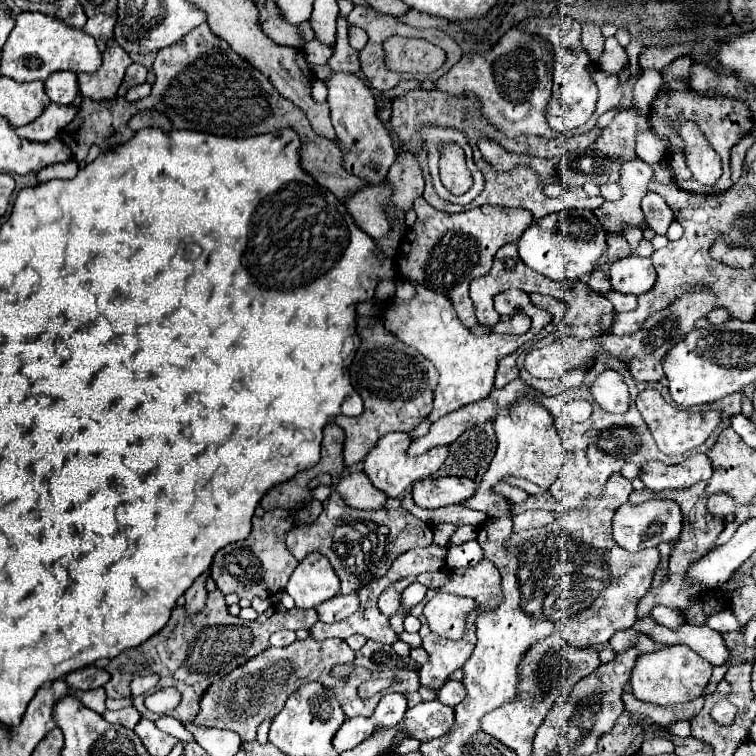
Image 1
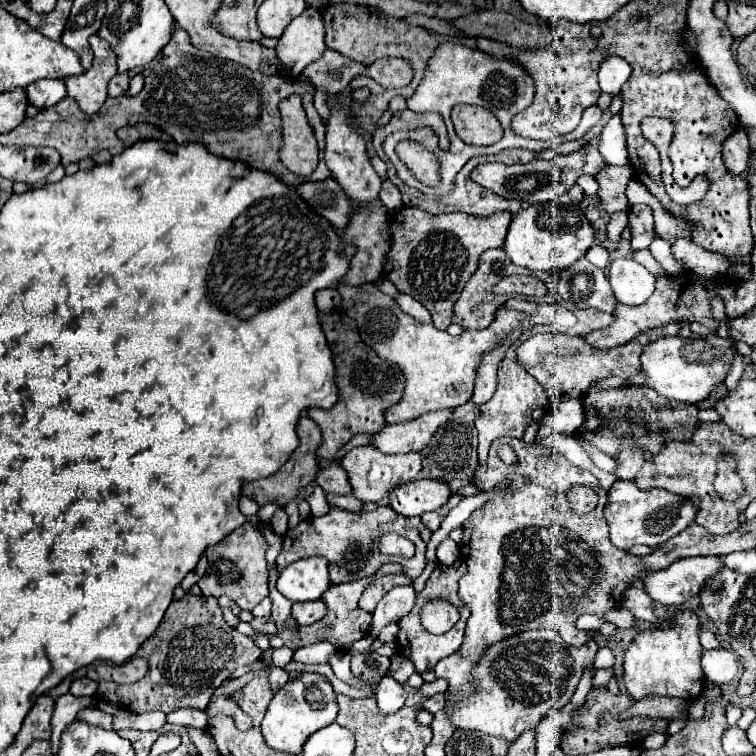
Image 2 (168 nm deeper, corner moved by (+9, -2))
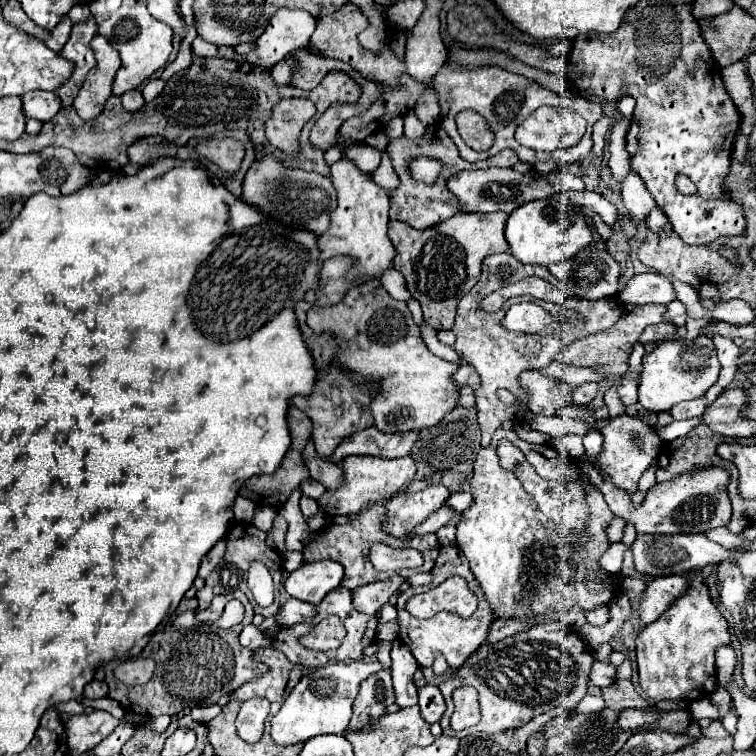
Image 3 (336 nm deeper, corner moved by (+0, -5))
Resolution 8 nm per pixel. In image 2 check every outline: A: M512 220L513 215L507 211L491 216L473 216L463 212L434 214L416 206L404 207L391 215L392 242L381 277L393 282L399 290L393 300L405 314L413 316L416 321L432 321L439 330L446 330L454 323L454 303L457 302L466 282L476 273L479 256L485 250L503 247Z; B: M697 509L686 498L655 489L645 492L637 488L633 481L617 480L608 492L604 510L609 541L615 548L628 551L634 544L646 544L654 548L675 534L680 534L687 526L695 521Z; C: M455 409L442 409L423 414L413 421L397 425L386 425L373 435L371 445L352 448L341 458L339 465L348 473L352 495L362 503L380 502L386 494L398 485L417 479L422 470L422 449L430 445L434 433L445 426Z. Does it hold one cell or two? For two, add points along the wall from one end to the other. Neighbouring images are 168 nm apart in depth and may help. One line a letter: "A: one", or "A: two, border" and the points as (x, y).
A: two, border (398, 291), (411, 295), (430, 314), (431, 320)
B: one
C: two, border (371, 445), (375, 445), (387, 454), (410, 451), (420, 452)

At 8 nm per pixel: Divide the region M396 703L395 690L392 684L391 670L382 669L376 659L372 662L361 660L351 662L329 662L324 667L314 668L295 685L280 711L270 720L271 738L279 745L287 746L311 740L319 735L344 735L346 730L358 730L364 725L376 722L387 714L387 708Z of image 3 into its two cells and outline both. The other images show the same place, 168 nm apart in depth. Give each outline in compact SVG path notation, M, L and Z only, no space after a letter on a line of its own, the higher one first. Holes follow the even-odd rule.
M376 659L369 663L363 663L361 660L351 662L329 662L326 663L324 667L314 668L311 673L307 673L302 677L299 684L295 685L295 688L292 689L287 699L282 703L280 711L271 718L271 738L273 738L275 743L287 746L300 742L305 744L305 741L311 740L312 737L319 735L344 735L351 720L352 705L355 698L358 697L362 681L367 680L368 676L381 671L381 668L381 663Z
M391 670L370 675L362 681L358 697L352 705L352 716L347 730L358 730L376 722L387 714L387 708L396 703Z

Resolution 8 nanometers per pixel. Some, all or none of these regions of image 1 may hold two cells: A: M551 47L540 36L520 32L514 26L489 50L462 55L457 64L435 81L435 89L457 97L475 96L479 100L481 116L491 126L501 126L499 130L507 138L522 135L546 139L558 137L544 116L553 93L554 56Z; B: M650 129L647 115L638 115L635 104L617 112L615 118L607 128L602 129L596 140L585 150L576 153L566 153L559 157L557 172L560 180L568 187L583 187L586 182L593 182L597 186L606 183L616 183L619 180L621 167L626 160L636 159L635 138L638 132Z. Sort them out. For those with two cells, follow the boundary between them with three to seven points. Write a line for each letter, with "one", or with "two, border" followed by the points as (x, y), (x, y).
A: one
B: one

